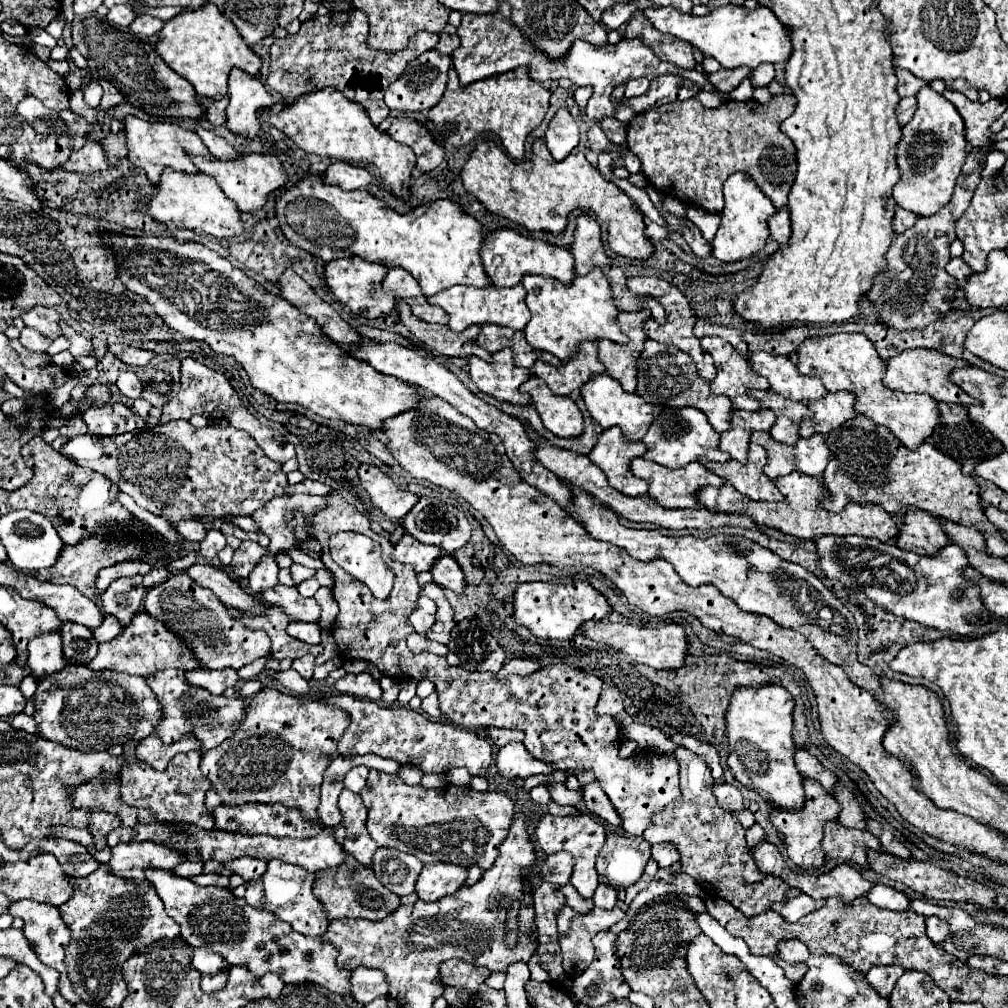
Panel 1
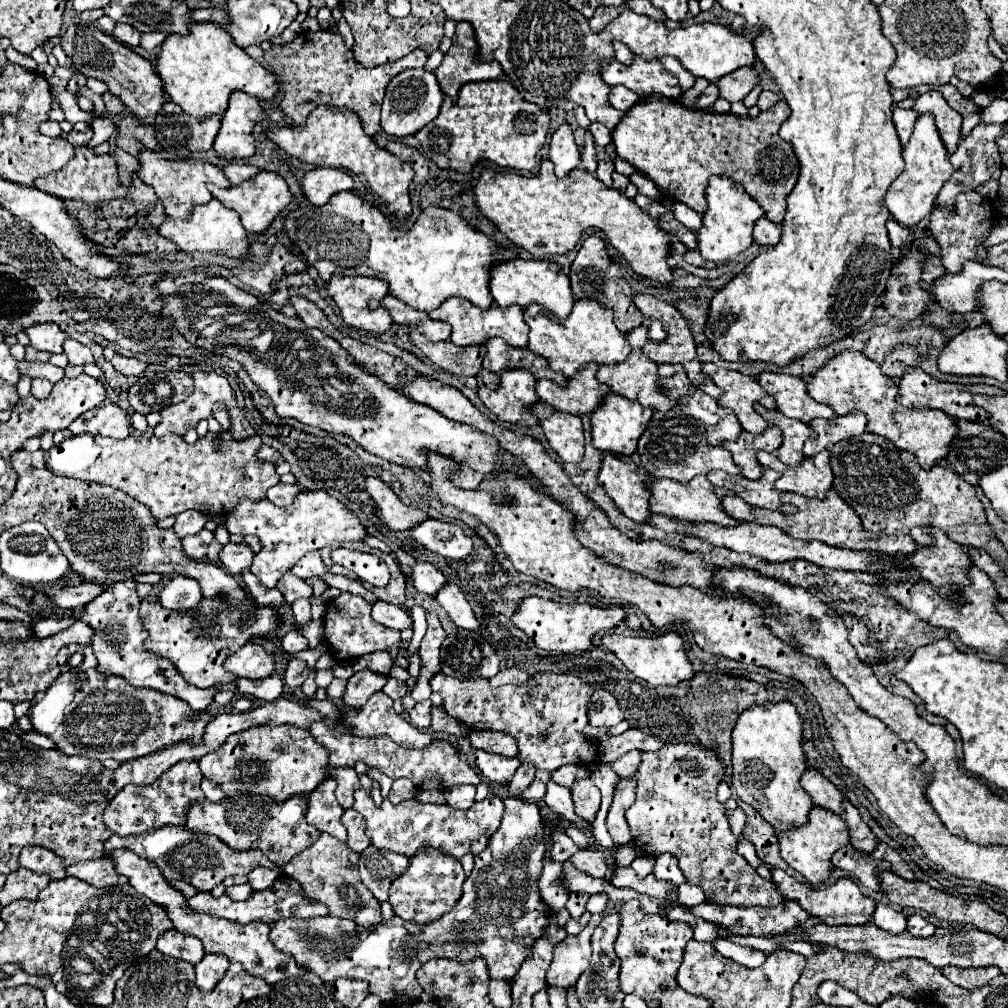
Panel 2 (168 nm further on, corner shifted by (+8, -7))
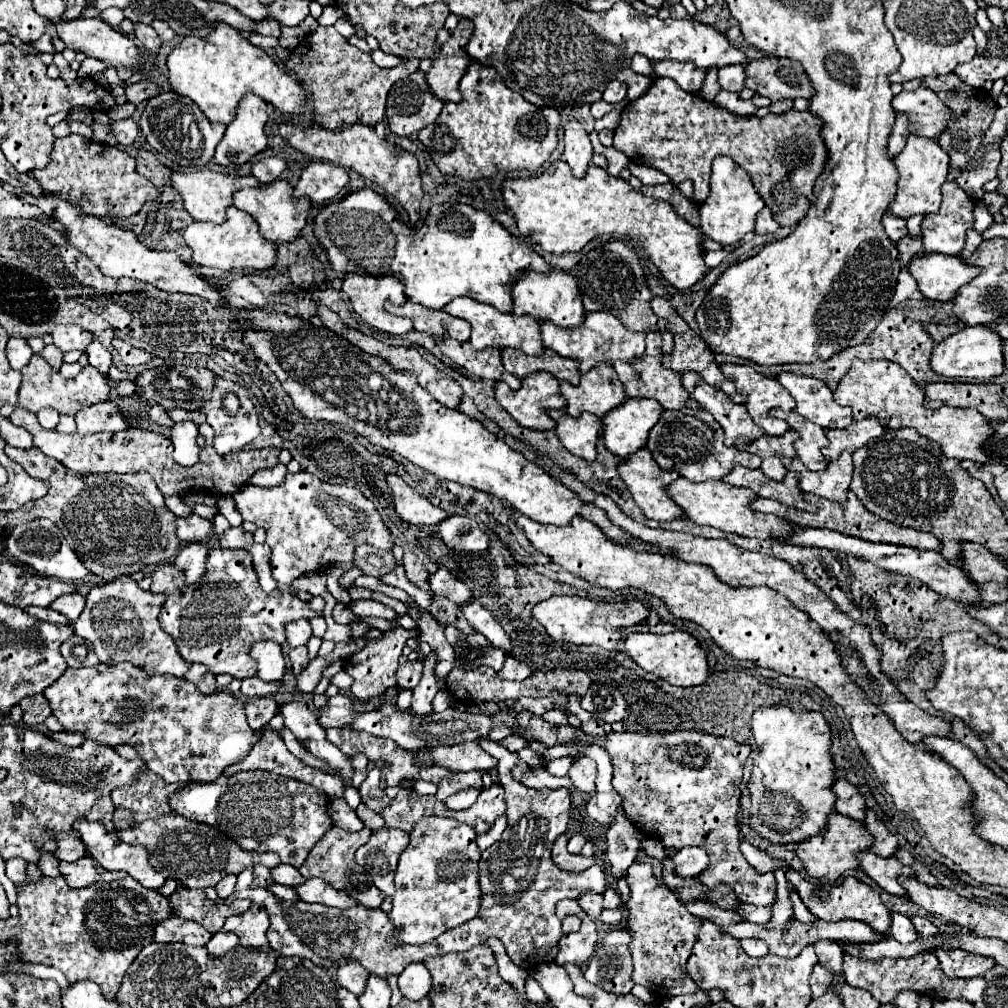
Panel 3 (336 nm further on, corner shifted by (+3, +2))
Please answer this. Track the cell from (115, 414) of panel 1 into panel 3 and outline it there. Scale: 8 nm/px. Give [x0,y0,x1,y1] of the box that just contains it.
[76,401,128,435]

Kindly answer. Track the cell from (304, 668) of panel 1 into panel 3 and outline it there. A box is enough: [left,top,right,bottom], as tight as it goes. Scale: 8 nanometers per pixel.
[288,645,308,675]

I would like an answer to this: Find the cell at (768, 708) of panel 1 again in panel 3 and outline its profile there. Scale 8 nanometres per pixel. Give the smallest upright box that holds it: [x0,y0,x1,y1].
[748,703,836,845]

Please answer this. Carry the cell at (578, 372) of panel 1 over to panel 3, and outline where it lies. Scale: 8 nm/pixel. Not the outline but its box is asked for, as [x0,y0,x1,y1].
[560,363,626,417]

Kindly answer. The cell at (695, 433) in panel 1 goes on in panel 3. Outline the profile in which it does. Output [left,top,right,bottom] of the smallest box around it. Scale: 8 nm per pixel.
[646,409,762,481]

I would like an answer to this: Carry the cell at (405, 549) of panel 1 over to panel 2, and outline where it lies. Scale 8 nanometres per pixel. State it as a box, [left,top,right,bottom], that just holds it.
[409,560,445,596]

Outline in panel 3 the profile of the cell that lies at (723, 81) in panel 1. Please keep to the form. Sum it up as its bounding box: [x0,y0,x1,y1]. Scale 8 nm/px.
[746,57,814,99]

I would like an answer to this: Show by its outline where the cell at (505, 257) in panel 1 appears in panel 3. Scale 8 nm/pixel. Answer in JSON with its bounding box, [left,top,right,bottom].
[512,271,584,329]

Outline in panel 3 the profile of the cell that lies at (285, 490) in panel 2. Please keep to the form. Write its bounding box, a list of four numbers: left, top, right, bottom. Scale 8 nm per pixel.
[250,463,286,487]

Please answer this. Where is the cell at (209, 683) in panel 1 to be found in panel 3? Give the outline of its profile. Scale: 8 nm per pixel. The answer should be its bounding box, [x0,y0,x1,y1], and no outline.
[74,577,216,693]

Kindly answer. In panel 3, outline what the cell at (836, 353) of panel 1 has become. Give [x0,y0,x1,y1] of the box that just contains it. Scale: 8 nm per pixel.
[834,361,994,463]

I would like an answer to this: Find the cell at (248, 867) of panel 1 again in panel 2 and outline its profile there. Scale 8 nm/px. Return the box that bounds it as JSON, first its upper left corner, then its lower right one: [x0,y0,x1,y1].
[247,868,283,890]

